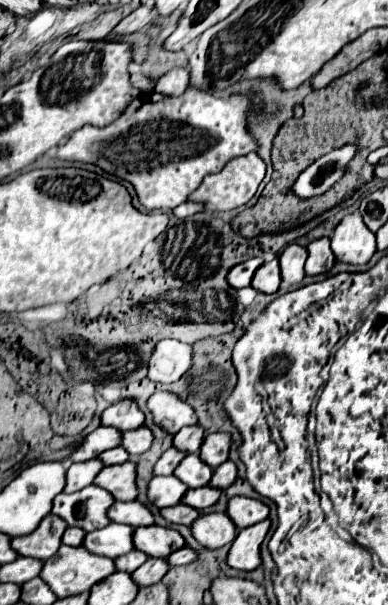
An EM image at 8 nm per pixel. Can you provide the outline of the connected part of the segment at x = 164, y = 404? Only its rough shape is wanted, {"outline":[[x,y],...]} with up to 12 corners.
{"outline":[[154,393],[154,425],[172,435],[196,423],[192,407],[172,393]]}

